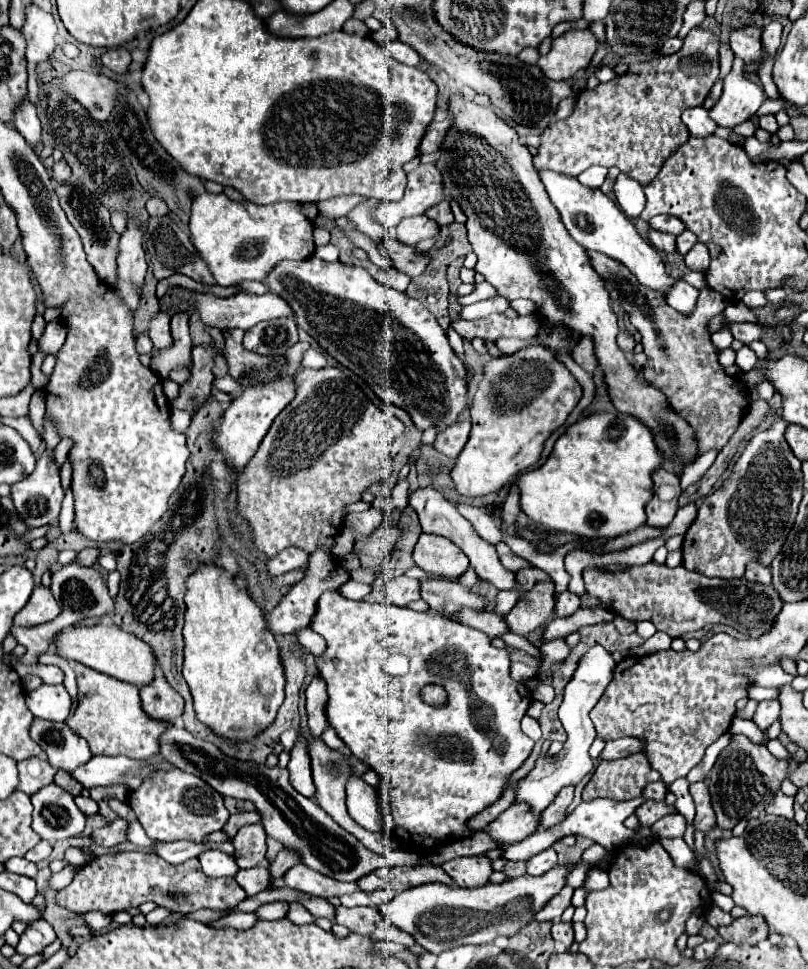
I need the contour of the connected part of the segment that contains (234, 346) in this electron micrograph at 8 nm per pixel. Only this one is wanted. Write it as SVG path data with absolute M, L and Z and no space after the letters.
M234 328L226 330L226 348L224 358L228 364L228 374L242 386L260 386L274 382L278 378L294 378L302 368L302 356L308 350L308 342L298 342L290 348L286 356L268 356L254 358L254 352L242 346L244 332Z

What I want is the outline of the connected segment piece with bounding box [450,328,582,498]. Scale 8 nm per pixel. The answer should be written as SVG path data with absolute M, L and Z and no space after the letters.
M540 328L538 338L540 346L492 358L486 364L484 378L470 404L472 434L450 470L460 496L476 498L498 492L516 472L536 464L548 436L568 420L582 398L576 378L552 354L554 348L572 348L576 340L562 328Z

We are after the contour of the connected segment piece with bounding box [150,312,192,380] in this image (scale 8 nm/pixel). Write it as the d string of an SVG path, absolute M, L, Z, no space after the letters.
M176 312L172 316L172 340L172 346L158 350L150 364L150 370L162 380L166 380L176 368L190 368L192 338L188 334L188 316L184 312Z

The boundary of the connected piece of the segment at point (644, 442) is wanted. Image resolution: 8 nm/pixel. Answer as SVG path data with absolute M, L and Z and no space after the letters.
M594 412L572 426L556 440L546 464L518 478L520 510L538 526L566 530L582 538L616 538L646 524L644 506L650 500L652 472L662 464L662 454L654 444L654 434L626 414Z

